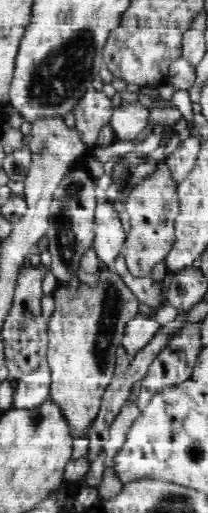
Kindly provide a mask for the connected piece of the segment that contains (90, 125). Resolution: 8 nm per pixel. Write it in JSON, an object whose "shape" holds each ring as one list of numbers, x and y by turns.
{"shape":[[96,86,88,87,78,100,74,110,75,124,89,149,97,143,100,129,111,122,114,110,112,98]]}

